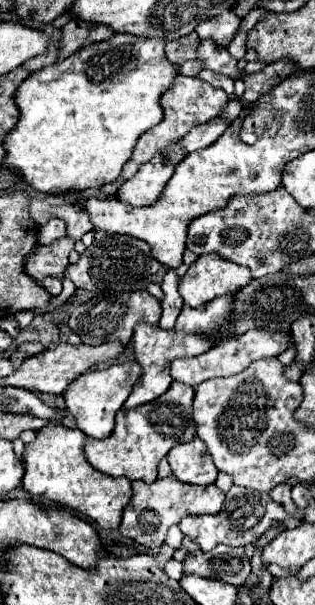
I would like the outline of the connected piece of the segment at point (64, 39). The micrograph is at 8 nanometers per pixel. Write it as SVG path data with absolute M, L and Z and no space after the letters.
M71 19L63 29L61 29L61 45L59 45L59 57L57 61L63 61L67 57L71 57L73 53L81 51L85 45L91 45L91 43L99 43L99 41L105 41L113 35L113 31L105 29L103 25L101 27L83 27L79 21Z

